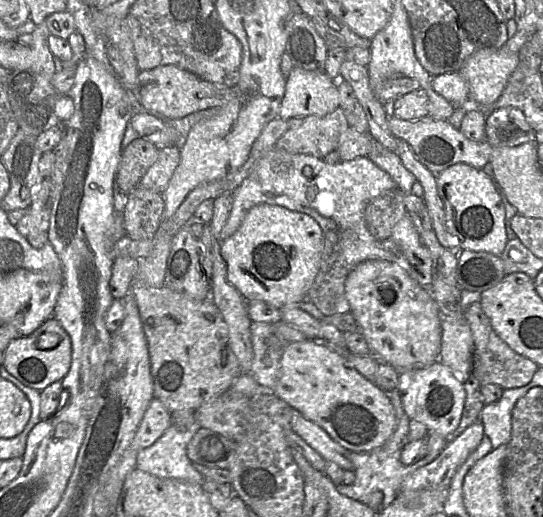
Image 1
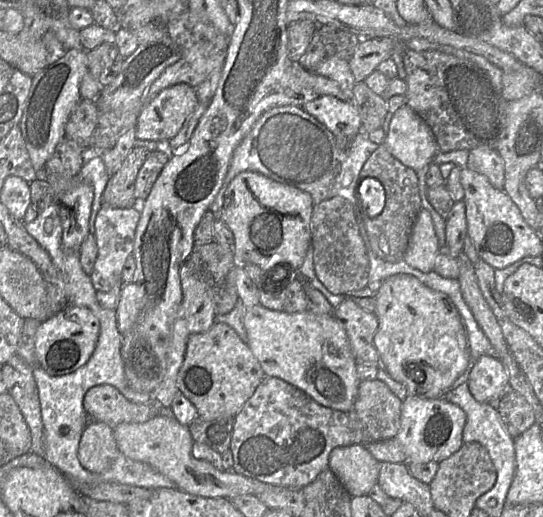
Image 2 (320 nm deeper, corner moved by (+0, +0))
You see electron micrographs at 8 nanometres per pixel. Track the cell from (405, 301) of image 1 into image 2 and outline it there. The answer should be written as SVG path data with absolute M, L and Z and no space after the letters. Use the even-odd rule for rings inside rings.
M395 274L380 283L375 299L378 329L374 343L385 371L406 388L408 396L445 397L455 380L472 365L465 326L449 296L427 287L413 275Z

